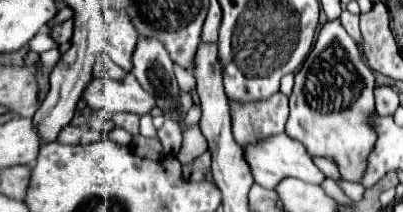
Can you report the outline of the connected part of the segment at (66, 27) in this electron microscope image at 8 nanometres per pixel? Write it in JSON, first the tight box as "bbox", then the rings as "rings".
{"bbox":[51,19,73,44],"rings":[[[69,19],[61,24],[55,24],[53,30],[51,30],[51,38],[57,42],[57,44],[63,44],[63,42],[69,42],[73,34],[73,20]]]}

